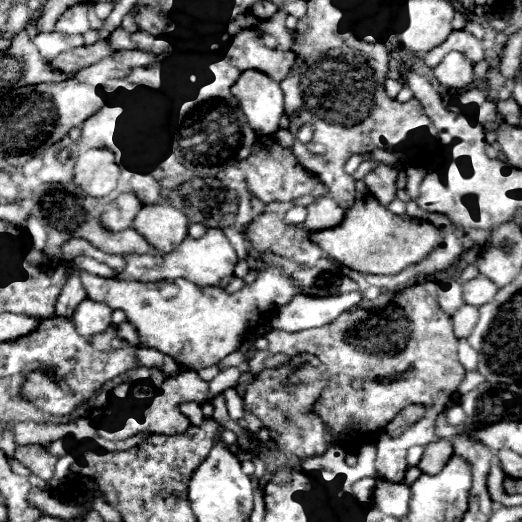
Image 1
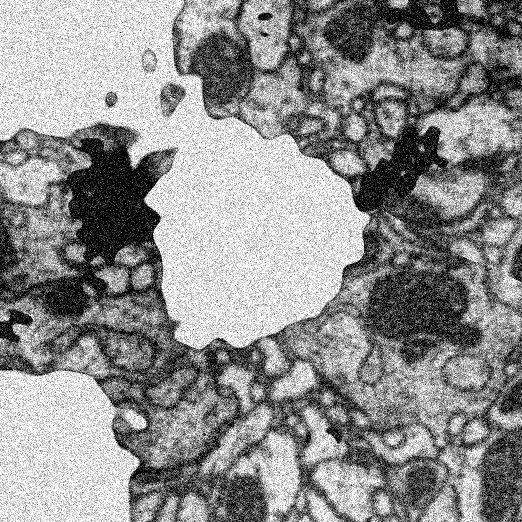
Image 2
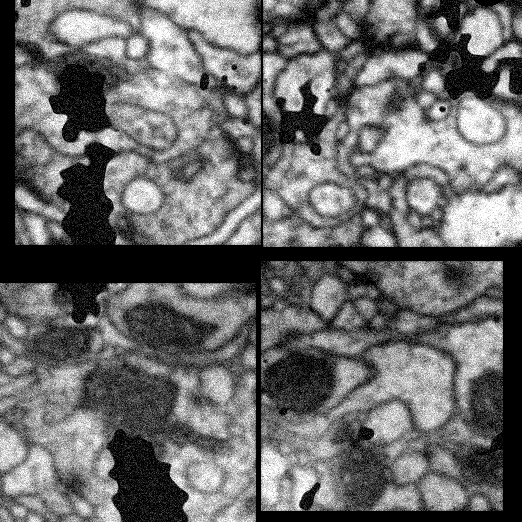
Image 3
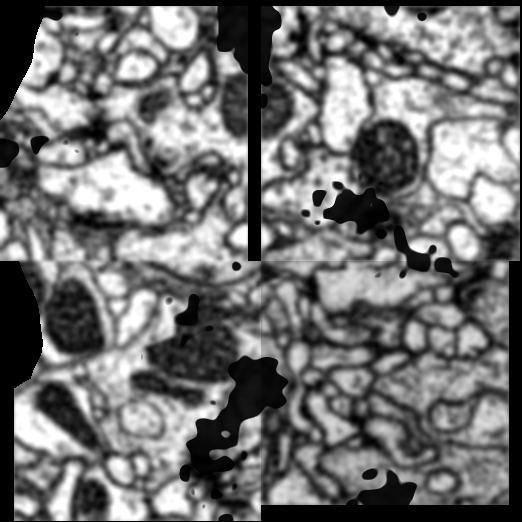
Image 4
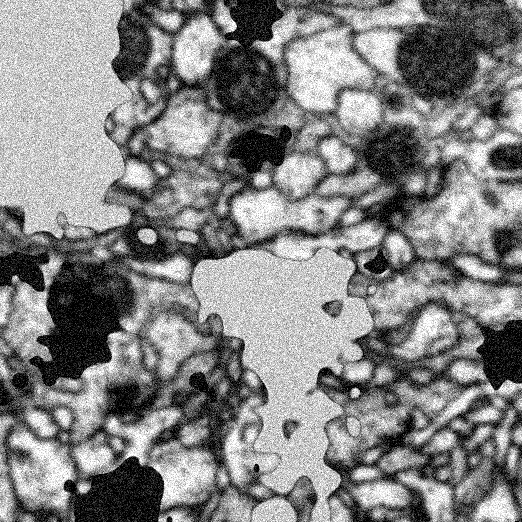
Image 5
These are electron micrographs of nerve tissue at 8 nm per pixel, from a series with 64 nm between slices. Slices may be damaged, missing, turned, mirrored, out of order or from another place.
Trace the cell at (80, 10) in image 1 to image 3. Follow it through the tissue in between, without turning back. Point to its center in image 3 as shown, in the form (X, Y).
(368, 308)

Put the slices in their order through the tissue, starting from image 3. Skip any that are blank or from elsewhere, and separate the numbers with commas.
3, 2, 4, 5, 1

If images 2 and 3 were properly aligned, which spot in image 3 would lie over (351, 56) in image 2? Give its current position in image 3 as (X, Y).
(386, 134)

